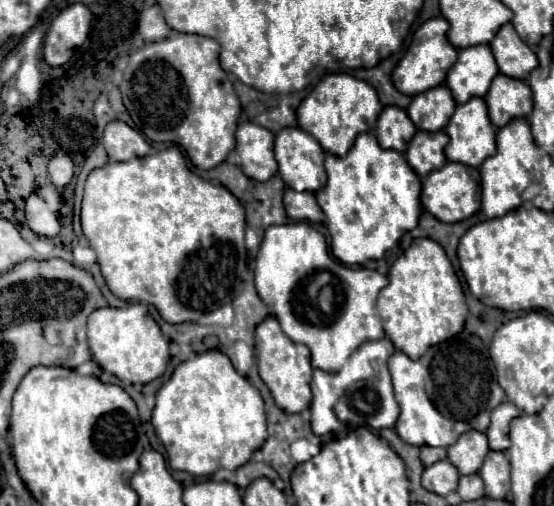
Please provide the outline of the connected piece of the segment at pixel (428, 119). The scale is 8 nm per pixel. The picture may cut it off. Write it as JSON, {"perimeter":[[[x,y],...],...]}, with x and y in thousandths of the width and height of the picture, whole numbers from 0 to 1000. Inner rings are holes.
{"perimeter":[[[792,168],[760,188],[749,188],[735,211],[735,227],[745,235],[753,255],[796,259],[821,219],[821,200],[810,172]]]}

